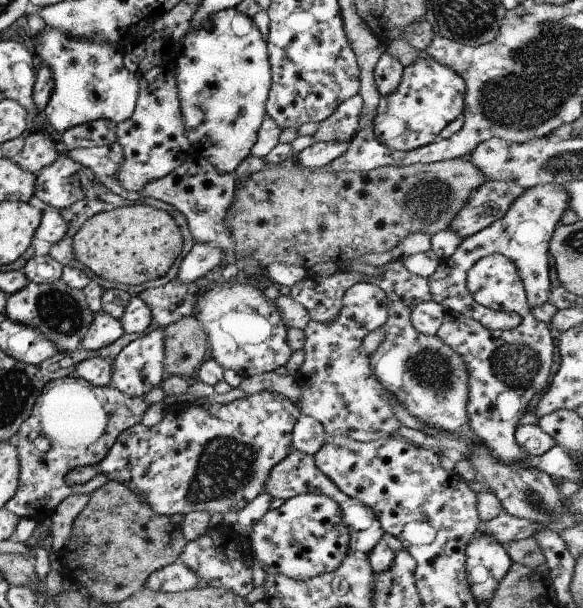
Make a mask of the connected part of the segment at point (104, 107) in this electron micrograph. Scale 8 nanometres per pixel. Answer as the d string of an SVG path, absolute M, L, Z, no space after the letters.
M46 25L41 32L31 36L31 43L37 65L47 66L53 76L49 100L43 109L44 122L49 126L63 132L75 125L99 119L112 120L119 124L133 114L138 94L138 77L122 64L121 44L115 42L99 44L99 42L89 42L89 40L73 40L73 38L65 36L63 32Z

